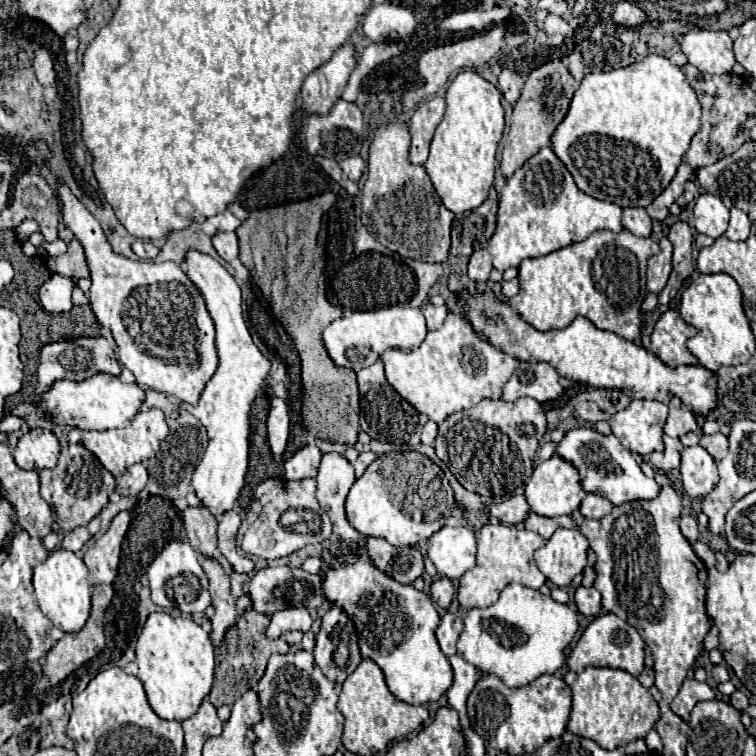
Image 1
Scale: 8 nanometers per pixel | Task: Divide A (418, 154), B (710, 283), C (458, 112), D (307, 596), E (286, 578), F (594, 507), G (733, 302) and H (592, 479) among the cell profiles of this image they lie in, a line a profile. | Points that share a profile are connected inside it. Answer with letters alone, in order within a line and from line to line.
A
B G
C
D E
F
H

